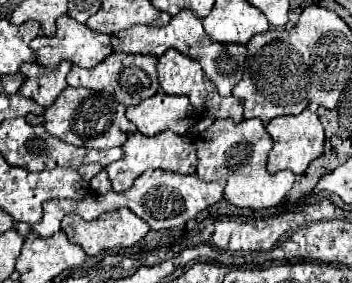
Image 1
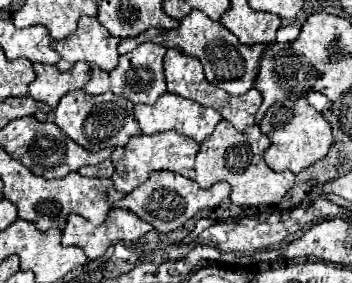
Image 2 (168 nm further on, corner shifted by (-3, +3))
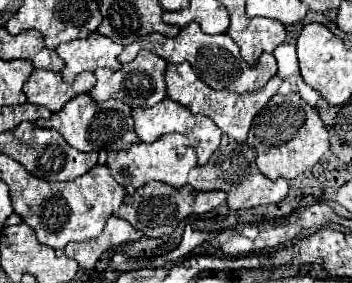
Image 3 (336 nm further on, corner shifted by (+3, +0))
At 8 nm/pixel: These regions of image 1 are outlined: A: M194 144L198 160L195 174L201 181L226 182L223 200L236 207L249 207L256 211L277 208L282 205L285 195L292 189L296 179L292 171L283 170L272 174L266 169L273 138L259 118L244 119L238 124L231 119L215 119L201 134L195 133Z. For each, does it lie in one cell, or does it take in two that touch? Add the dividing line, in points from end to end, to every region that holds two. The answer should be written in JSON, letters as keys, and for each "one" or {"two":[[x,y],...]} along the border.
{"A":"one"}

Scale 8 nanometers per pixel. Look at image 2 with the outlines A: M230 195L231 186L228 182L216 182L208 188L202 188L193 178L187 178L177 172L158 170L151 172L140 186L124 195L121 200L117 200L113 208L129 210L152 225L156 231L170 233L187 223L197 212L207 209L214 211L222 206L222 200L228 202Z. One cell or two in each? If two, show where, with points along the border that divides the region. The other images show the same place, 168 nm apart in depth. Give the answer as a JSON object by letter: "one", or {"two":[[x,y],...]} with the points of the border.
{"A":"one"}

